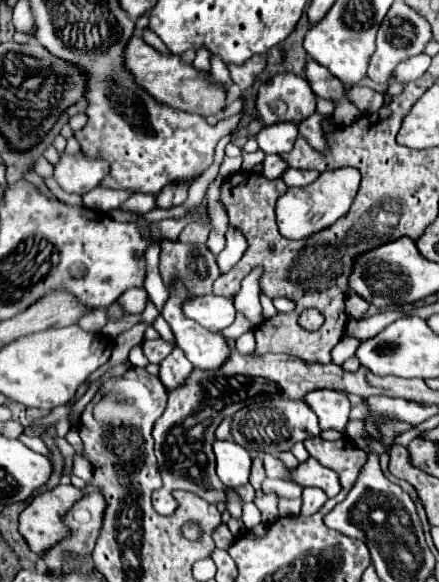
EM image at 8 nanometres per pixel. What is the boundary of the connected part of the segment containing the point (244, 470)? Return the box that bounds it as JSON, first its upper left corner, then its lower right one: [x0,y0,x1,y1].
[216,441,252,487]

